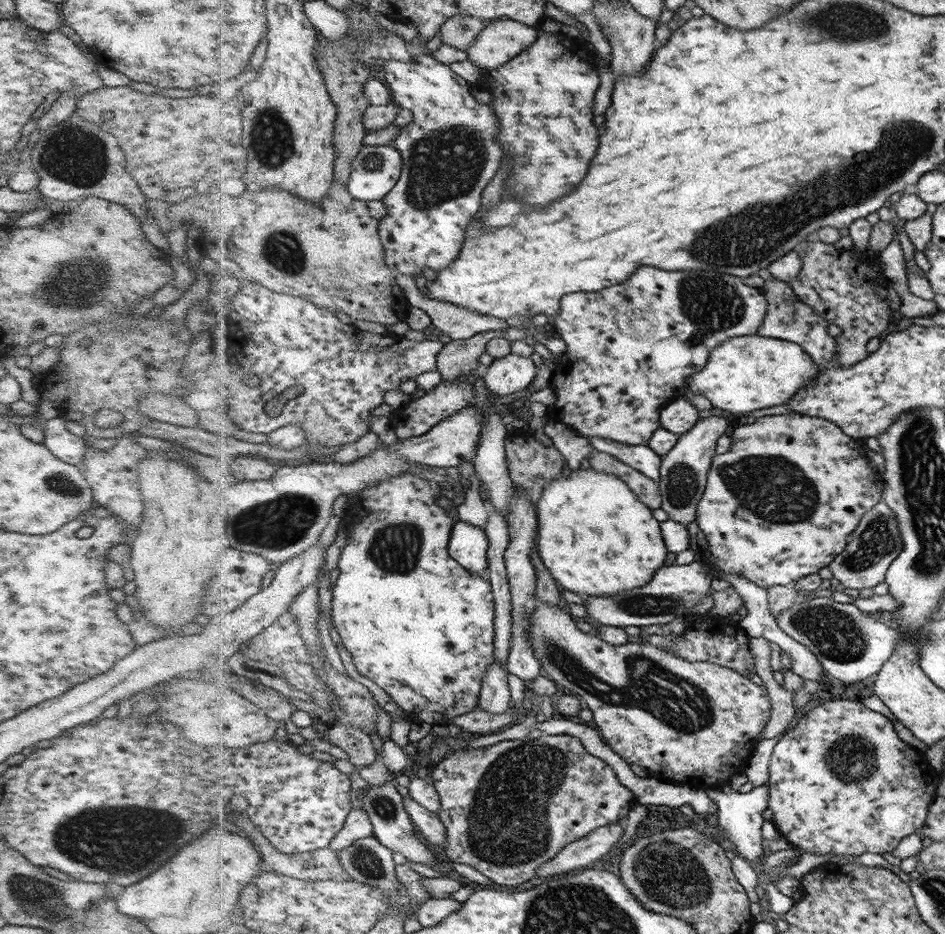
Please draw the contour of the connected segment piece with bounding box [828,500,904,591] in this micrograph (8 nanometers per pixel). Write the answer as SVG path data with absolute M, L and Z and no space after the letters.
M881 500L871 511L860 519L855 532L847 541L847 546L836 560L828 565L830 571L844 588L861 591L865 588L874 589L876 585L885 582L888 567L903 551L903 537L898 528L894 512Z

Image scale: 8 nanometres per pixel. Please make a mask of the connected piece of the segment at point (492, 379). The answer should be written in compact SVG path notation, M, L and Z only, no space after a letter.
M510 354L494 359L483 380L488 390L500 396L514 394L527 388L537 375L537 366L531 357Z

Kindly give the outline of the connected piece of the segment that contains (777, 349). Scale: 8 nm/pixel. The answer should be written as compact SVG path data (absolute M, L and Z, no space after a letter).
M735 336L711 351L707 367L687 379L683 393L702 394L715 408L742 415L762 408L789 404L795 394L819 374L819 366L796 343L774 337Z

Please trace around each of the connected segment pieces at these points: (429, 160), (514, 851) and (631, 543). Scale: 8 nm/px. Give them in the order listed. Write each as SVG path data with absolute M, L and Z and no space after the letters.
M428 53L425 58L421 59L419 62L394 59L387 61L382 68L382 72L382 78L392 89L392 96L395 103L401 109L412 110L414 115L416 115L416 119L414 119L414 123L410 124L410 126L402 128L398 138L396 138L394 141L394 145L400 149L400 152L404 156L404 169L400 182L385 199L385 202L389 207L387 217L380 220L381 238L386 249L385 259L387 260L389 267L395 272L401 272L406 276L418 278L420 274L424 274L424 272L426 272L426 268L432 268L435 274L436 272L440 272L440 270L450 268L450 266L452 266L452 264L458 260L458 256L462 254L462 250L464 250L464 232L466 232L466 226L472 222L472 216L474 216L474 214L478 212L478 208L480 208L480 202L478 202L478 200L480 200L482 190L484 190L484 188L486 188L486 184L488 184L488 182L494 178L494 174L496 174L496 170L498 170L498 166L500 166L502 148L500 148L500 144L496 144L496 138L498 138L496 134L500 134L500 128L503 126L501 126L501 122L497 114L492 114L492 110L490 110L488 106L478 104L478 102L472 98L470 84L466 82L464 76L456 74L456 72L450 68L449 64L436 60L436 58L432 57Z
M542 735L539 738L504 740L484 748L458 750L444 758L440 764L432 768L432 784L436 785L441 796L442 810L439 815L444 824L448 827L449 843L446 847L447 860L451 862L460 862L472 866L474 870L482 872L486 878L489 878L495 886L515 887L523 882L528 882L536 876L541 864L551 861L554 856L559 855L567 844L574 843L575 840L583 839L600 827L606 827L610 823L618 823L626 819L628 811L634 805L638 804L635 793L619 780L615 769L611 767L602 757L590 753L586 745L582 743L579 737L562 735Z
M575 468L568 476L562 477L561 473L544 487L537 504L537 551L561 590L582 596L614 596L641 588L651 583L652 577L664 566L668 554L662 524L654 519L652 511L620 477L594 468Z

